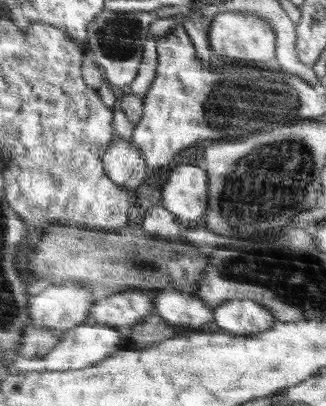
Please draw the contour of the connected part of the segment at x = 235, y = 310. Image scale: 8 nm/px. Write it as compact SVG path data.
M252 299L224 301L215 310L214 324L234 335L263 333L275 326L274 313Z

